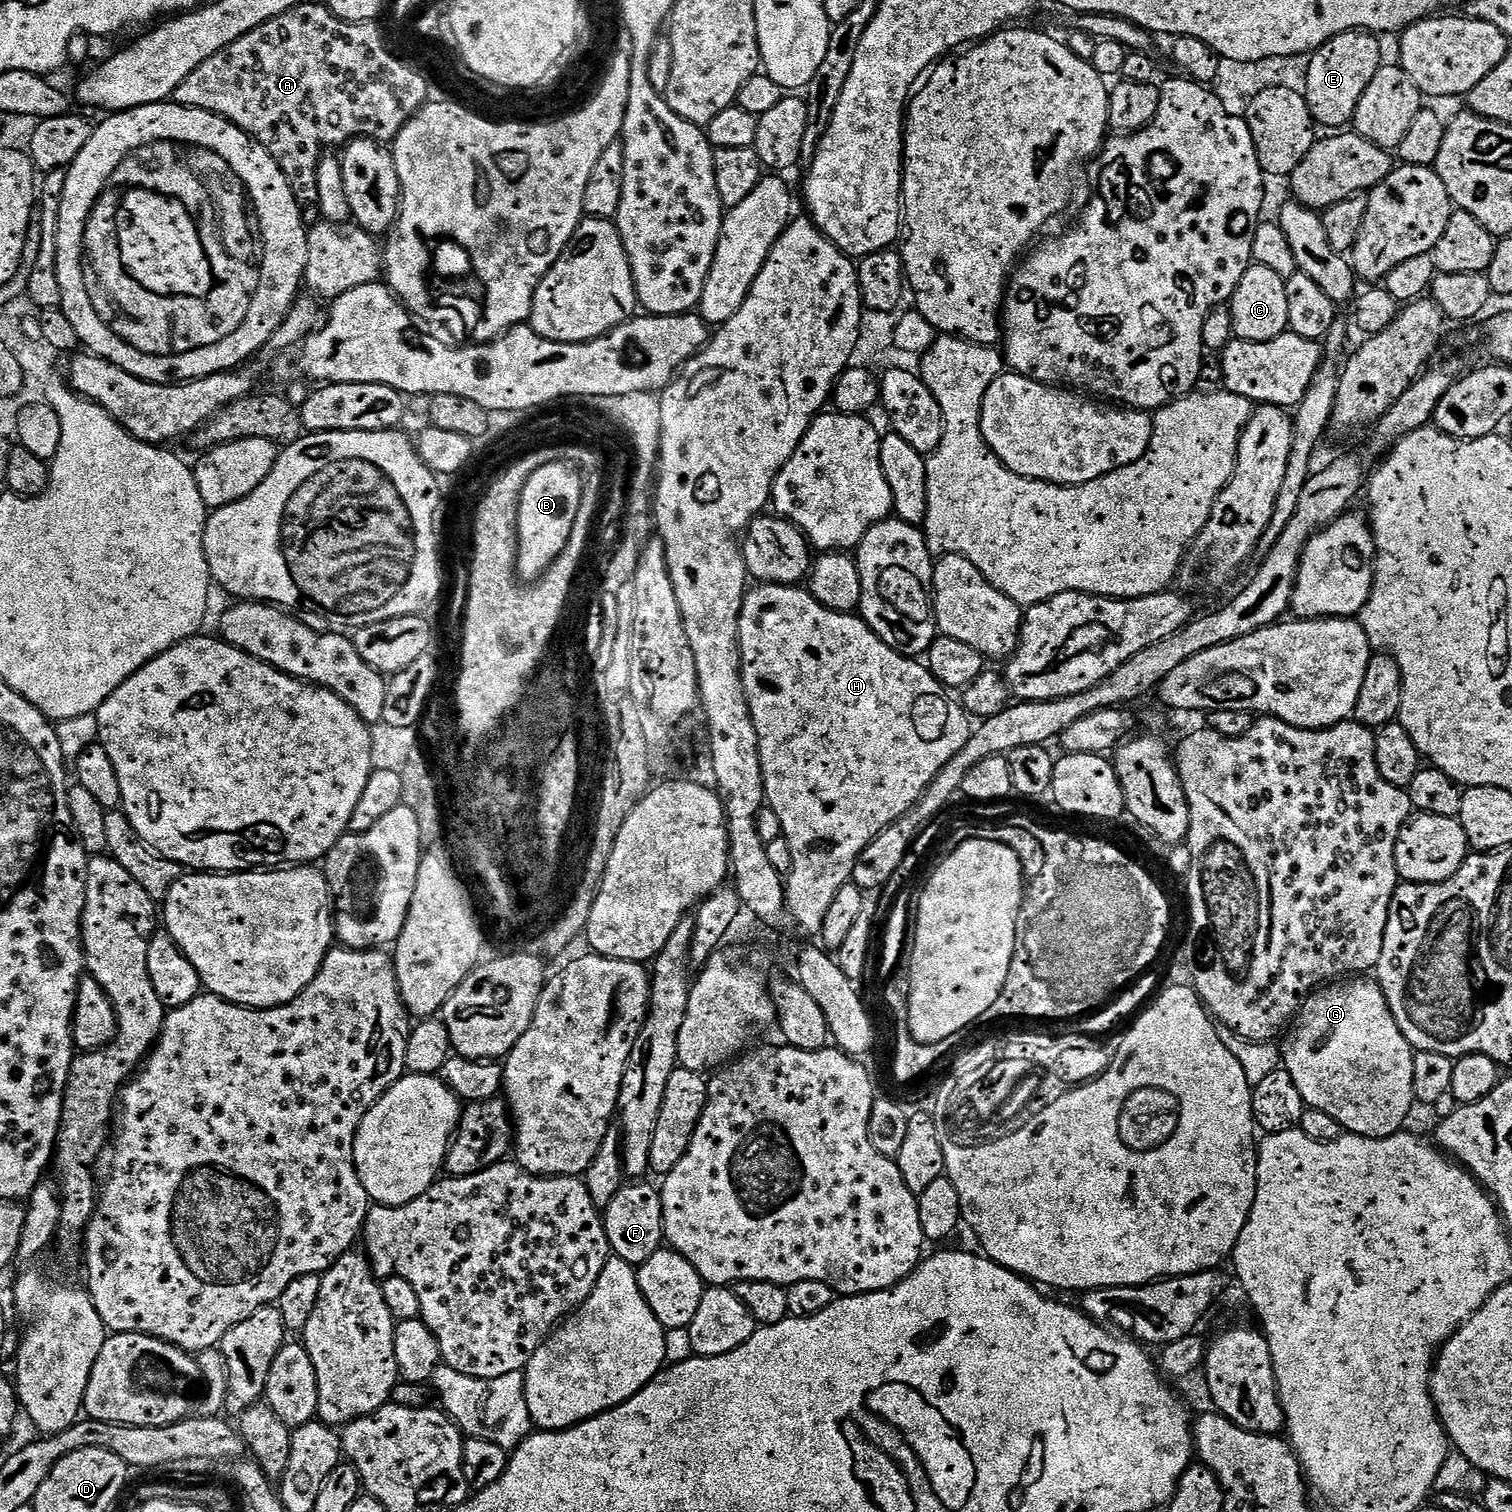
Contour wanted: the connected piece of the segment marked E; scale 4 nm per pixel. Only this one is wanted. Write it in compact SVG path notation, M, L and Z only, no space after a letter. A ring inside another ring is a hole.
M1363 30L1343 32L1311 53L1304 100L1310 106L1313 120L1321 129L1340 130L1355 121L1358 102L1362 102L1366 86L1370 86L1374 74L1378 74L1382 66L1380 44L1376 40L1379 39L1373 33Z

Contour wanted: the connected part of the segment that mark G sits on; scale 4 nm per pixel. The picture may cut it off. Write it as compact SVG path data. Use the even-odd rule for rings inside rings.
M1348 978L1315 989L1305 996L1282 1040L1282 1067L1294 1078L1305 1105L1338 1118L1345 1133L1370 1138L1386 1138L1405 1127L1404 1119L1414 1105L1413 1055L1414 1049L1401 1034L1384 991L1372 978Z

